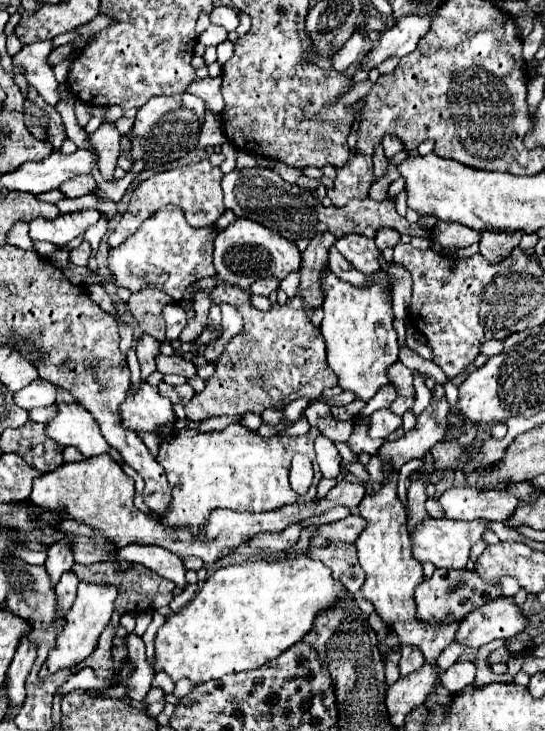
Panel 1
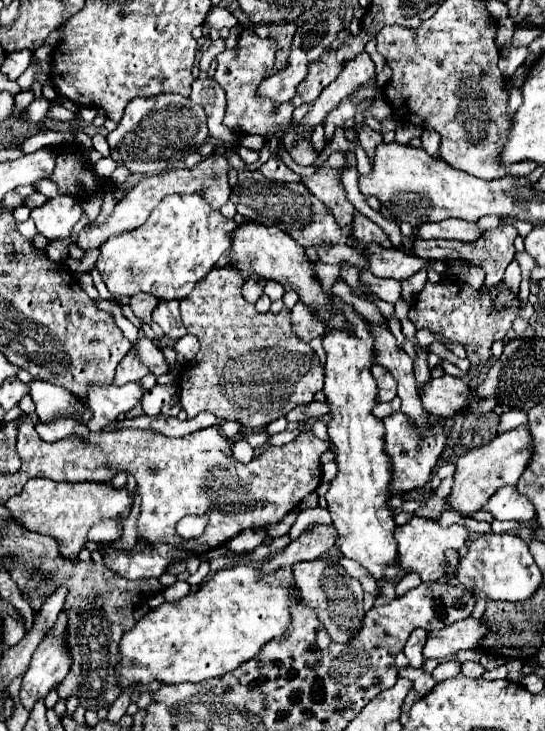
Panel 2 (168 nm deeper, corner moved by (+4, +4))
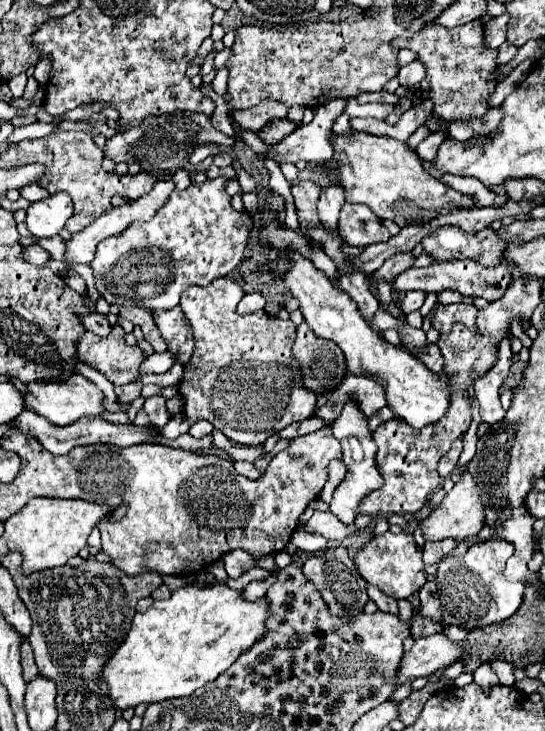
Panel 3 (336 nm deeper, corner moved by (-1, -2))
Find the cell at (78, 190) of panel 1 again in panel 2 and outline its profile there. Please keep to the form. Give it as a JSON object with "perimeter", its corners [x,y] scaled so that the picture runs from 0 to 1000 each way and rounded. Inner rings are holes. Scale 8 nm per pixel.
{"perimeter":[[[92,245],[70,248],[70,250],[62,250],[62,256],[66,256],[66,261],[81,264],[84,269],[103,269],[106,267],[106,253],[99,248],[92,248]]]}

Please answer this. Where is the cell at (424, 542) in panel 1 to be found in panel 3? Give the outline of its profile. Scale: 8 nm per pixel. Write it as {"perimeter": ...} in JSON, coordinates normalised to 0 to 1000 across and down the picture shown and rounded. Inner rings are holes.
{"perimeter":[[[703,729],[681,740],[673,740],[651,759],[651,773],[659,778],[659,787],[695,803],[706,814],[721,819],[747,819],[750,814],[765,811],[780,800],[780,781],[776,781],[776,765],[772,754],[761,748],[761,740],[750,729]]]}

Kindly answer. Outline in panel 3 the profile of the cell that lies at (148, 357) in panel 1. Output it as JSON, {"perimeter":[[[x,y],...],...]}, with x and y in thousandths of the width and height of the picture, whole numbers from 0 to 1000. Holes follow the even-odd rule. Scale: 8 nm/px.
{"perimeter":[[[233,524],[233,527],[218,527],[218,529],[211,529],[211,538],[215,538],[215,549],[218,551],[244,551],[251,543],[255,543],[255,538],[259,538],[259,524]]]}

